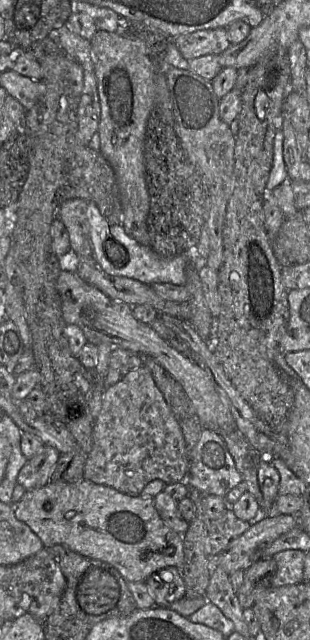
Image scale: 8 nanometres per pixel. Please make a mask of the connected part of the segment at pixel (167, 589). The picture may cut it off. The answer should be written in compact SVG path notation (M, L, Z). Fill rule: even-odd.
M173 566L152 573L146 584L158 606L169 607L185 596L185 583L181 569Z

